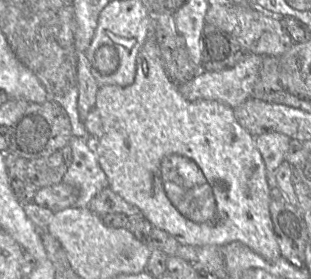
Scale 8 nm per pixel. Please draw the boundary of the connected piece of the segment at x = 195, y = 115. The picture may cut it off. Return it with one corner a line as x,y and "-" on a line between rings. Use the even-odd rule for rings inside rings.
152,23
151,31
137,55
134,82
128,86
100,86
96,95
95,109
100,114
103,127
102,136
95,142
95,154
108,177
109,187
127,202
137,206
154,227
166,231
182,245
225,246
233,241
239,241
268,261
276,261
281,257
270,215
270,189
273,186
274,175
268,177
264,160
255,143
256,136
251,135
239,124
234,108
214,100
189,101
182,96
178,85
173,83
166,74
154,33
154,23

